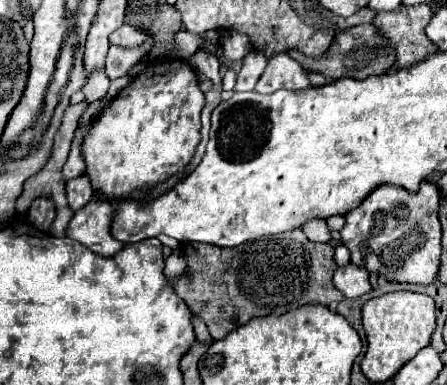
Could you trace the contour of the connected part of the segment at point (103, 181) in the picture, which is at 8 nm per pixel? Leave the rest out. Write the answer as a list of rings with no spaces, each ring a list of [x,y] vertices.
[[[169,60],[169,62],[149,64],[145,72],[133,78],[133,82],[127,88],[123,88],[117,94],[117,98],[111,100],[111,104],[107,104],[101,110],[91,130],[85,134],[81,152],[87,166],[85,174],[89,176],[93,190],[105,196],[125,196],[133,190],[155,186],[165,178],[185,170],[201,138],[199,130],[201,130],[203,106],[205,106],[205,94],[199,88],[195,70],[187,62]]]

